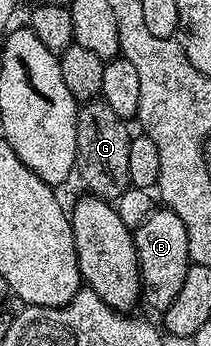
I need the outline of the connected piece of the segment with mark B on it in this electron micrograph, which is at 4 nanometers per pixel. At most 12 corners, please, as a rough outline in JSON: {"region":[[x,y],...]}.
{"region":[[159,206],[133,229],[142,303],[162,314],[185,283],[189,234]]}

